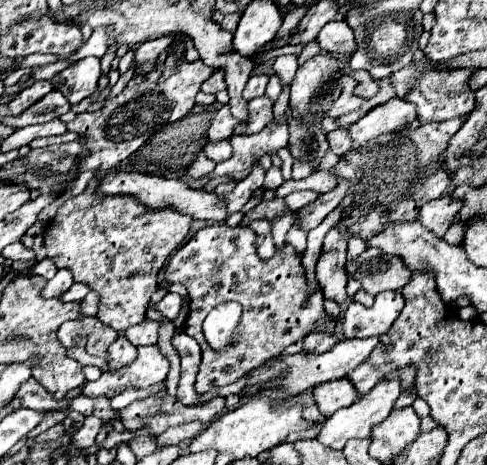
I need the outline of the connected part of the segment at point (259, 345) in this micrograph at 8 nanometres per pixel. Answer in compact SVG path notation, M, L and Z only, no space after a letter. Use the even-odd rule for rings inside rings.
M227 225L203 227L183 247L187 251L177 249L175 255L171 255L164 273L167 283L183 285L191 297L191 313L187 317L185 333L191 335L203 351L201 367L195 381L197 393L205 393L211 387L239 381L247 375L247 371L261 367L269 359L277 357L291 343L305 339L305 335L309 333L335 331L335 321L317 325L317 321L325 315L323 293L317 291L313 295L307 295L301 255L297 255L293 247L287 245L283 249L277 249L277 253L269 261L263 261L255 253L255 233L249 227ZM227 301L241 303L243 315L237 327L235 343L225 353L215 353L203 335L203 319L211 309L215 309L215 305Z

